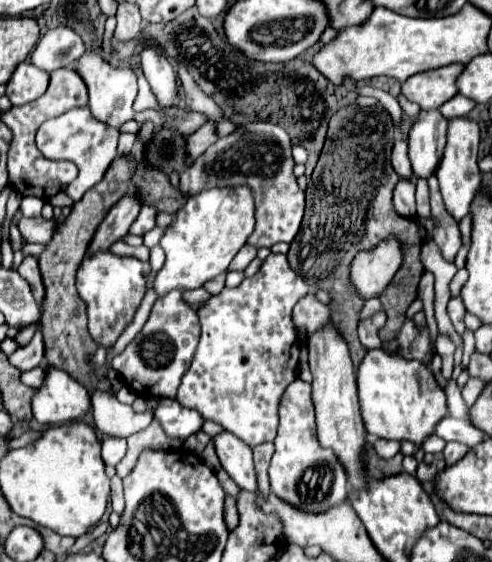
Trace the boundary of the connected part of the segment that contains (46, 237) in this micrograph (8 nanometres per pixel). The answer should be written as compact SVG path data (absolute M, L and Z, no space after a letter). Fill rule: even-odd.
M22 218L20 224L18 224L20 234L24 236L24 240L28 240L28 242L42 242L42 244L50 242L50 238L56 232L56 226L58 226L56 218L52 218L52 220Z

